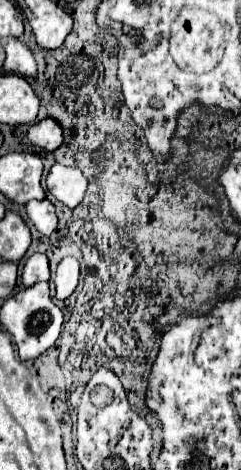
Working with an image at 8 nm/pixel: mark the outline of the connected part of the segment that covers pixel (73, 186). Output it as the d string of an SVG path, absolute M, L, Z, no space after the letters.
M55 163L47 175L47 189L63 205L75 209L87 191L87 179L77 167L65 167Z

